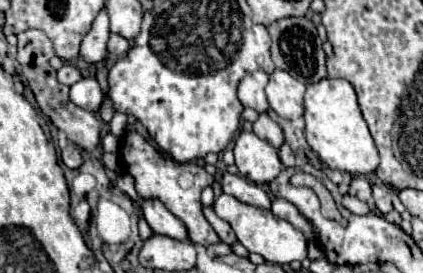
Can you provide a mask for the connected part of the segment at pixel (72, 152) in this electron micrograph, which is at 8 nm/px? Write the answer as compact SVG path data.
M67 144L63 150L61 150L61 158L65 162L67 168L79 168L83 164L83 156L81 156L81 150L73 144Z

